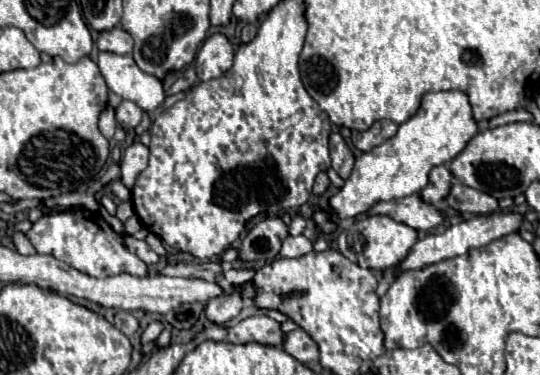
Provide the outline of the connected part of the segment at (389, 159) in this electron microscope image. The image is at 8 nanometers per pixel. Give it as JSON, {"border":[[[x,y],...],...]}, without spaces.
{"border":[[[460,90],[428,92],[422,96],[418,112],[398,126],[398,132],[380,146],[356,158],[354,172],[344,186],[330,198],[338,218],[356,218],[366,214],[380,200],[404,198],[420,192],[428,184],[428,172],[436,164],[448,164],[468,140],[478,132],[468,96]]]}

